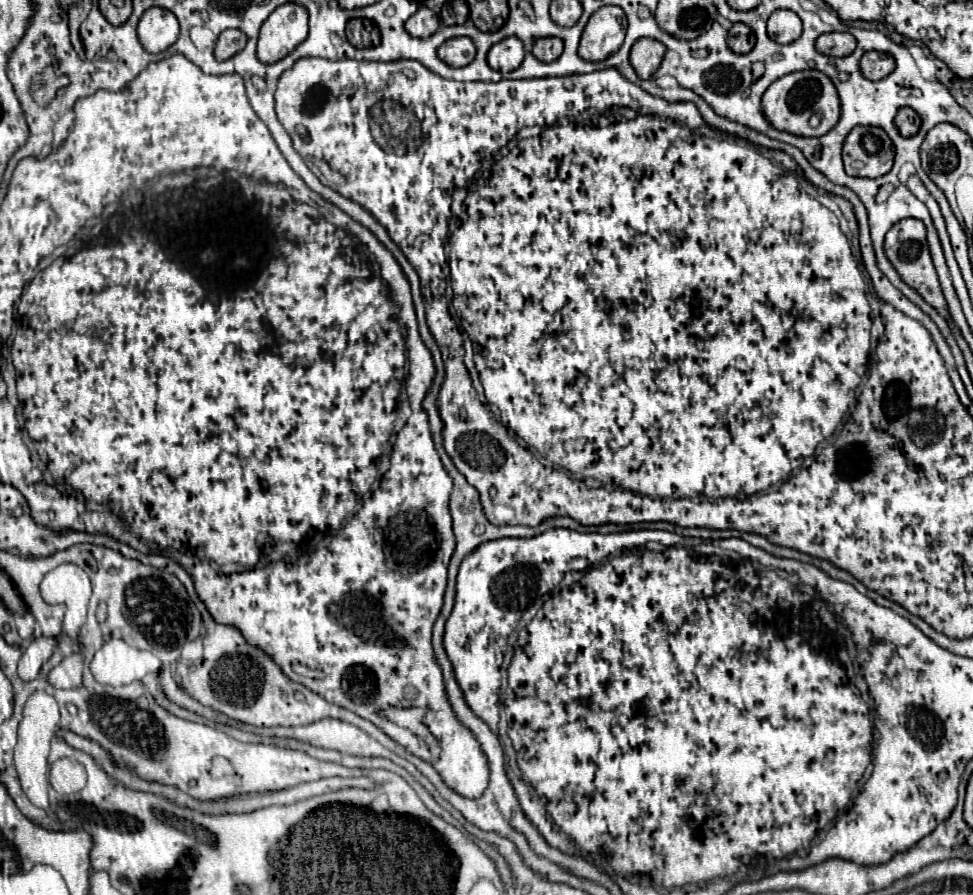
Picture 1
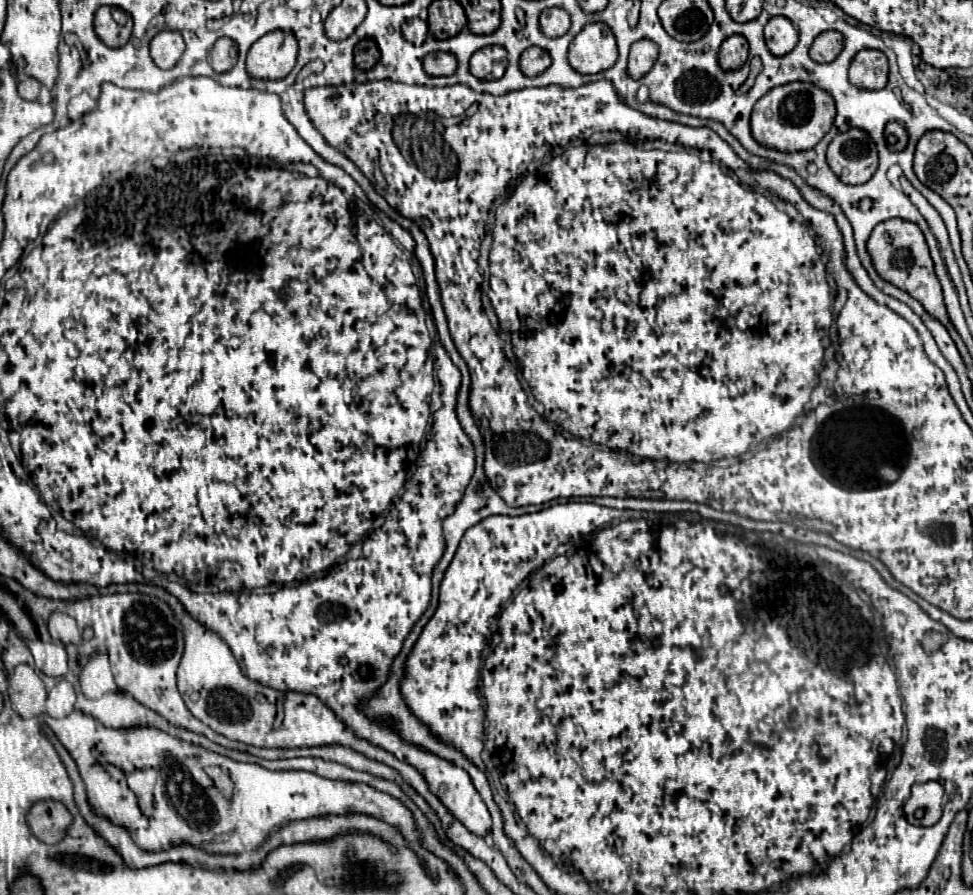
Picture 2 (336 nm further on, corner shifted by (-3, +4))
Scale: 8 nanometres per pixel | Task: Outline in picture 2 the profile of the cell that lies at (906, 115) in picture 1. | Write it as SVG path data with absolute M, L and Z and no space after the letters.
M889 122L885 126L885 140L887 140L887 146L893 152L905 150L905 146L907 146L907 130L905 130L905 126L899 124L899 122Z

